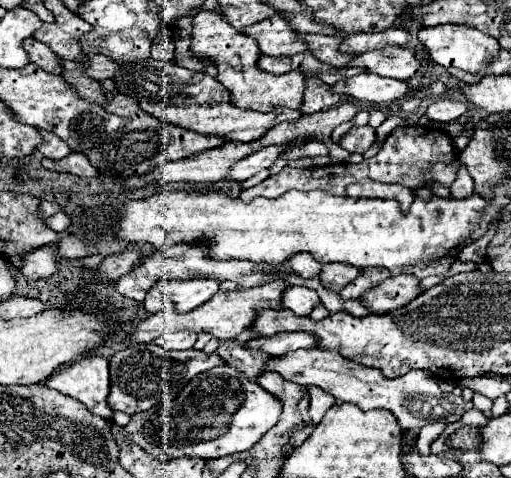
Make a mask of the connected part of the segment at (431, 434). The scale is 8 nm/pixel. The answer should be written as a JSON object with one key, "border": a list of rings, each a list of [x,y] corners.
{"border":[[[429,422],[427,426],[423,426],[423,428],[419,430],[419,440],[417,440],[417,444],[419,444],[419,453],[423,456],[430,455],[430,444],[443,432],[443,428],[449,432],[449,430],[457,428],[457,426],[461,426],[461,422],[459,422],[459,424],[445,424],[445,426],[443,426],[441,422],[437,422],[437,424]]]}

